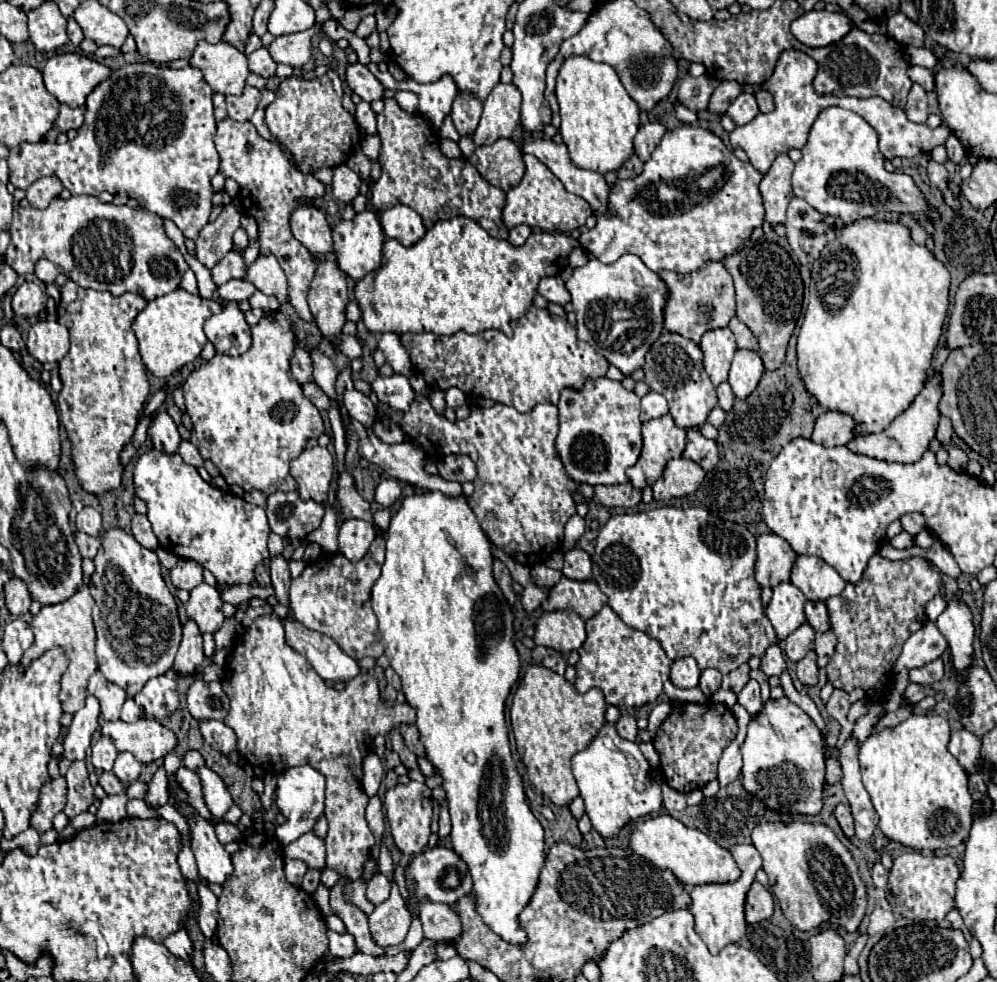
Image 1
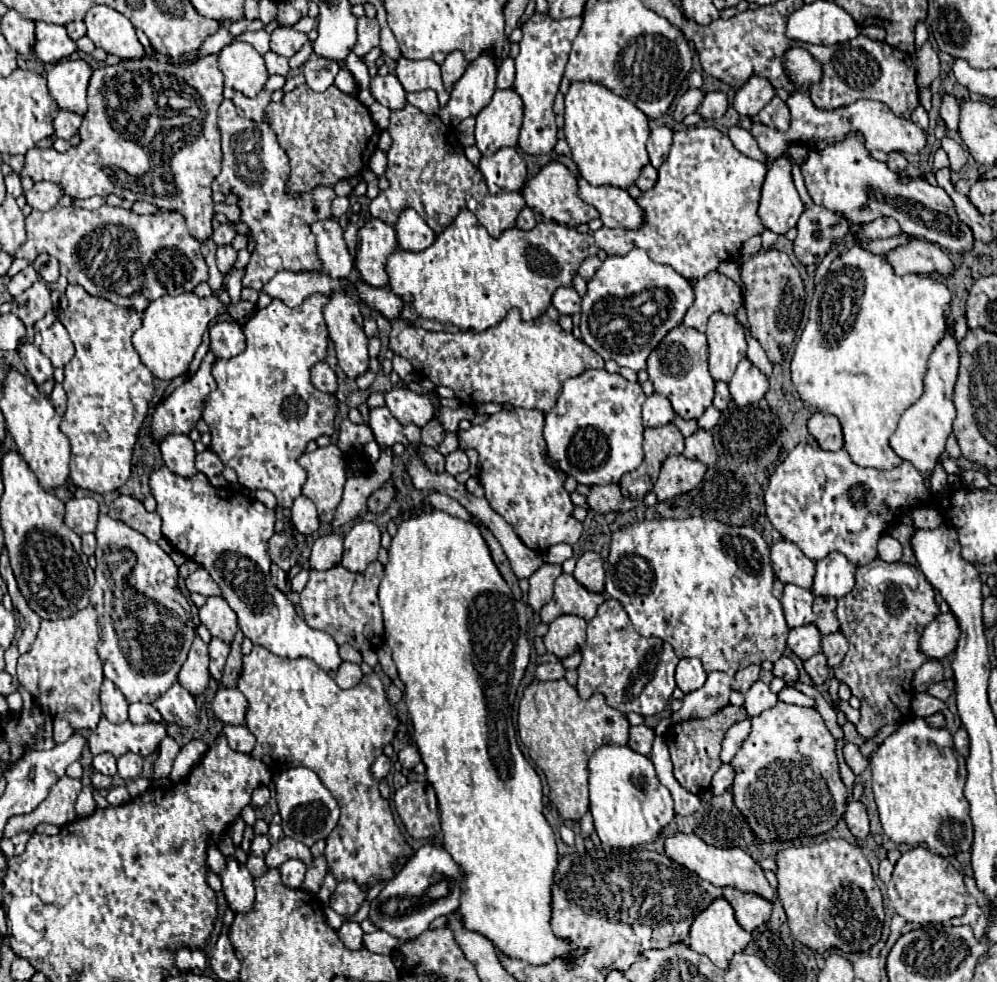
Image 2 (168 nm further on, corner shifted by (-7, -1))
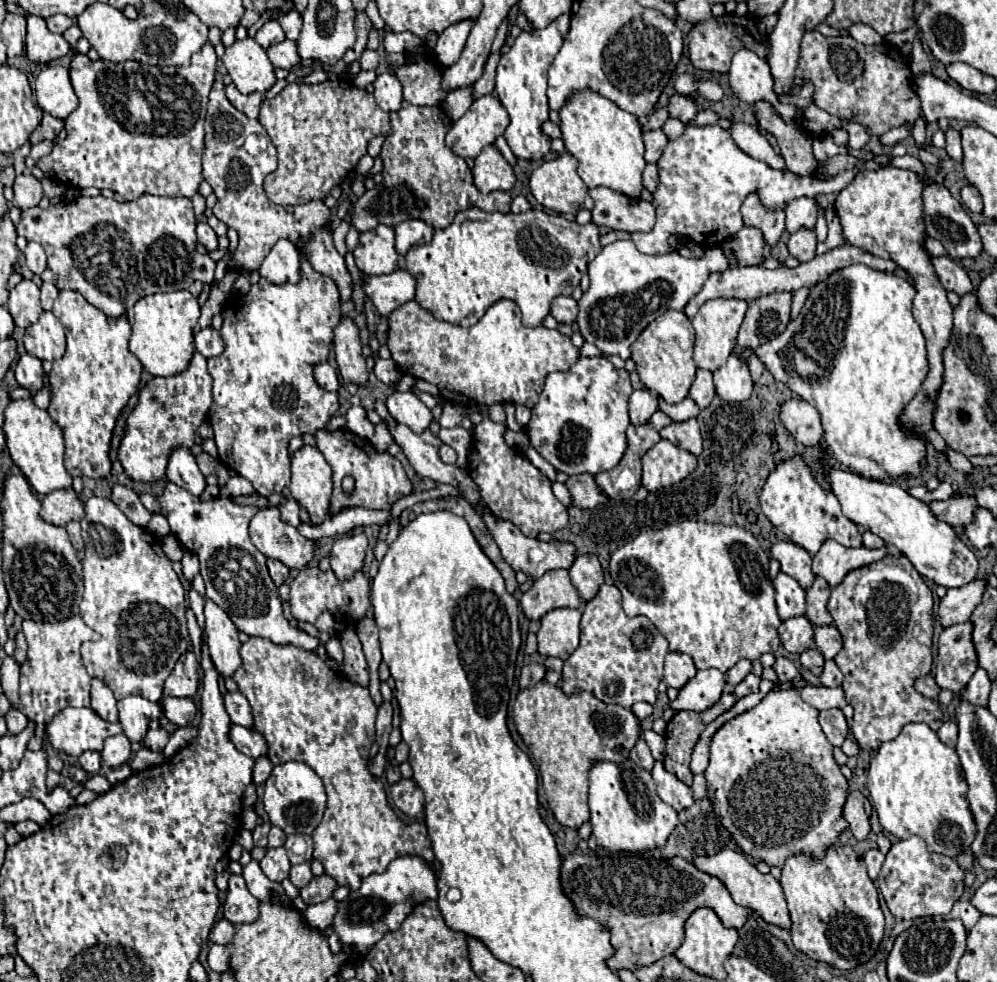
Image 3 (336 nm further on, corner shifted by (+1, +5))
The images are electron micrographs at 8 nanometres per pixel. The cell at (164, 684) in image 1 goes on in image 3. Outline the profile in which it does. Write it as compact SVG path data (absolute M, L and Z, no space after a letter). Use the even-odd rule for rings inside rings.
M164 697L164 717L178 727L186 727L196 717L196 705L188 697Z

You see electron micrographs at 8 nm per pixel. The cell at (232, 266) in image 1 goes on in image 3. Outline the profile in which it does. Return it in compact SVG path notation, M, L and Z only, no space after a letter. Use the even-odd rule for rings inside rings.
M198 223L196 233L198 233L198 241L206 247L206 251L218 249L218 237L216 237L216 233L210 229L208 223Z

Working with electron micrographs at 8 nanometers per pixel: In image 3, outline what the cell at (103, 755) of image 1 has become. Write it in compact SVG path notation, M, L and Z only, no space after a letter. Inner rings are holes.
M86 751L86 753L80 755L80 767L86 773L90 773L90 775L94 775L94 773L100 771L100 761L102 761L102 757L100 757L98 751Z

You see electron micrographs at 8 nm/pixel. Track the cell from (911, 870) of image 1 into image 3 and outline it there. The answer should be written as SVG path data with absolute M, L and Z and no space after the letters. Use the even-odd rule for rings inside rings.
M910 837L904 841L898 841L892 845L892 849L886 855L886 861L882 865L882 871L878 875L878 887L884 895L884 901L890 909L890 913L898 919L916 919L916 917L932 917L932 915L946 915L950 913L952 905L962 897L964 893L964 871L956 865L952 857L946 857L942 853L930 853L926 849L926 843L920 837Z

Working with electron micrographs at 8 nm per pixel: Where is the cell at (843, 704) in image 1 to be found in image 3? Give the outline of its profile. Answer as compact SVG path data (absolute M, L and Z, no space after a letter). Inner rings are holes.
M826 661L820 681L824 687L840 687L842 685L842 671L836 667L834 661Z

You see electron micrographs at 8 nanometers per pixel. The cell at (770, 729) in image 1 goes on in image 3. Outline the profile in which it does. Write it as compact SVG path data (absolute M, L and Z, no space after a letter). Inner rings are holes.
M770 691L756 707L718 729L710 743L710 765L704 775L708 781L708 797L722 825L746 855L762 859L768 865L782 867L796 853L822 857L848 827L842 817L848 781L832 757L832 743L824 737L818 711L800 699L800 691Z

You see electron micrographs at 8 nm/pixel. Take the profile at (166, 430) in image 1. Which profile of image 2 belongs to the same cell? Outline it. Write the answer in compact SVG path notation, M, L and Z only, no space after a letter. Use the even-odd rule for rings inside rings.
M168 435L162 439L160 443L160 451L162 451L162 459L166 463L166 467L182 477L194 477L198 473L196 465L194 465L194 443L188 435Z

